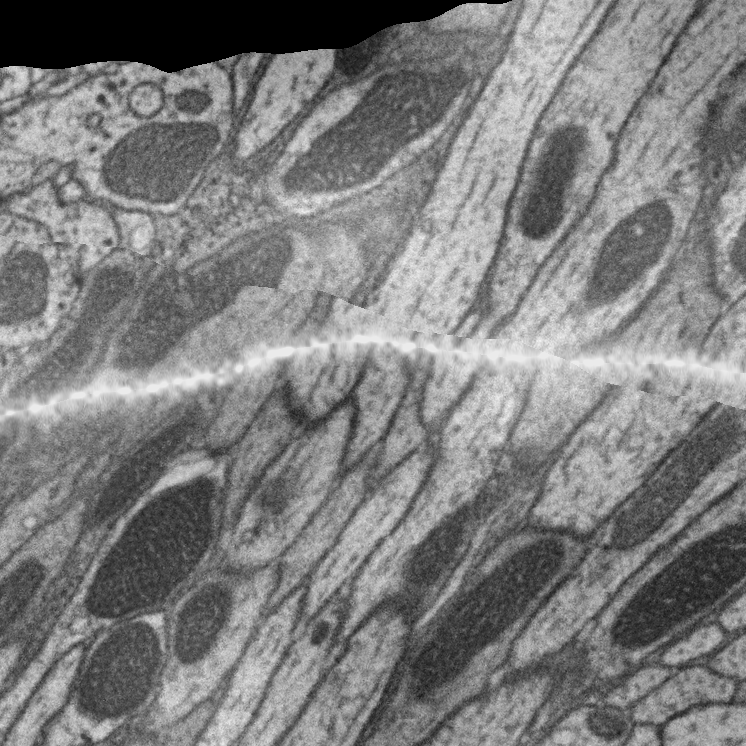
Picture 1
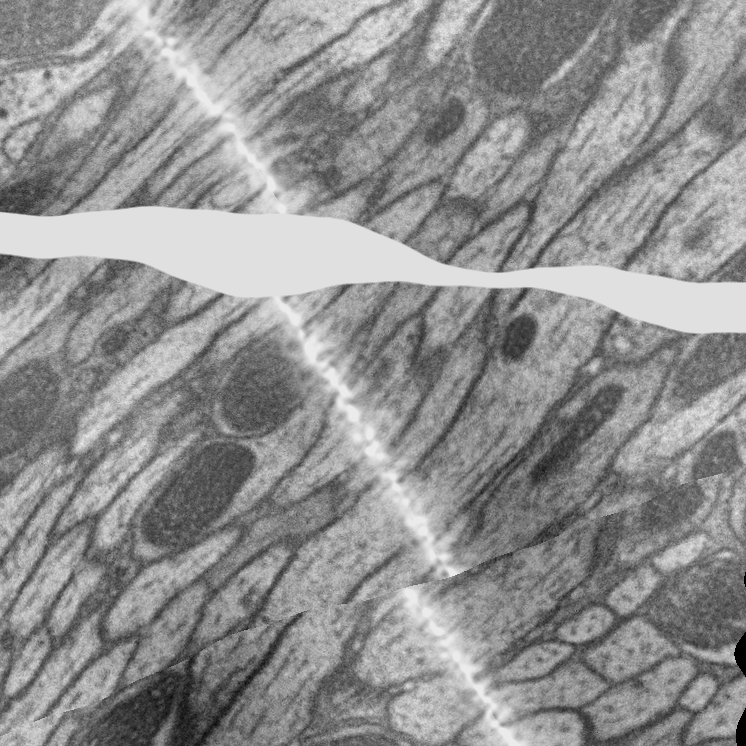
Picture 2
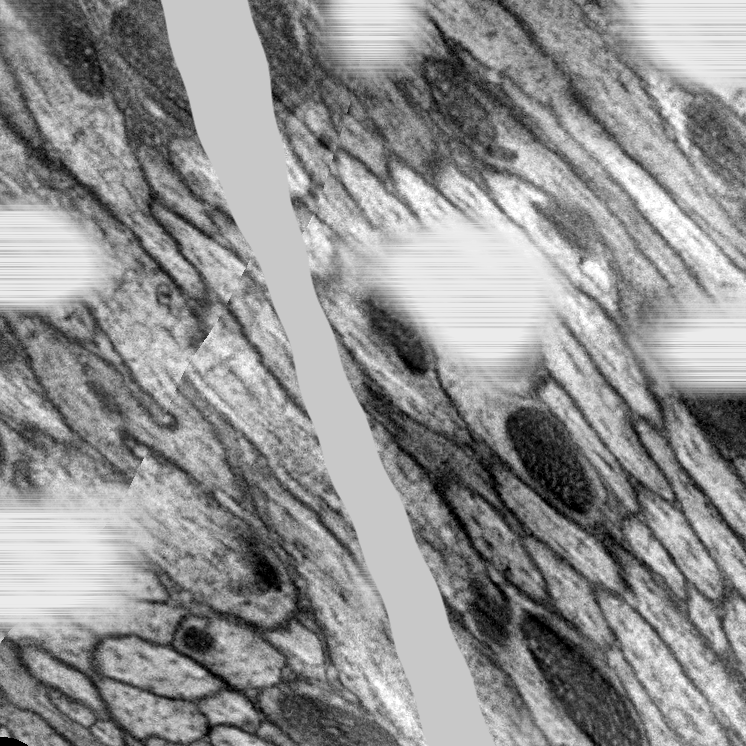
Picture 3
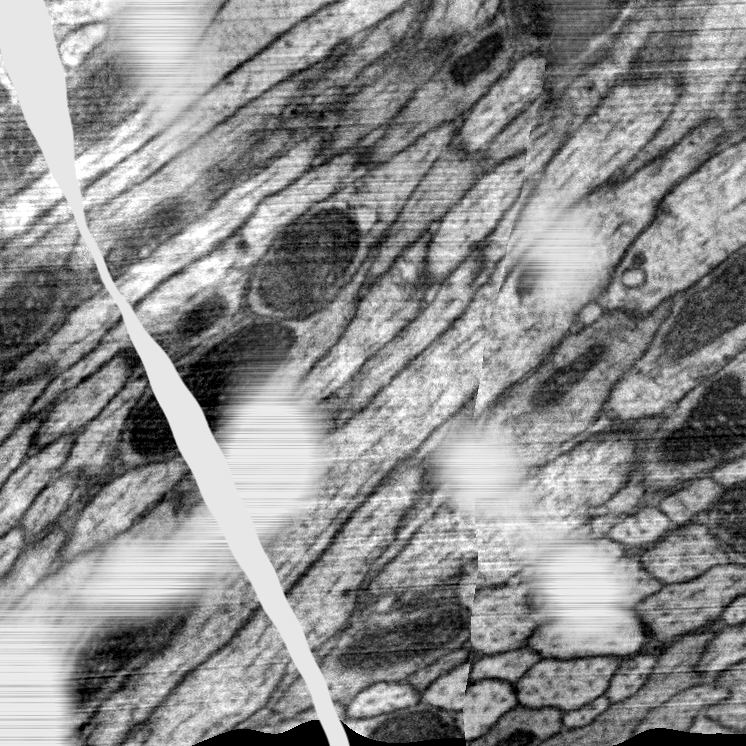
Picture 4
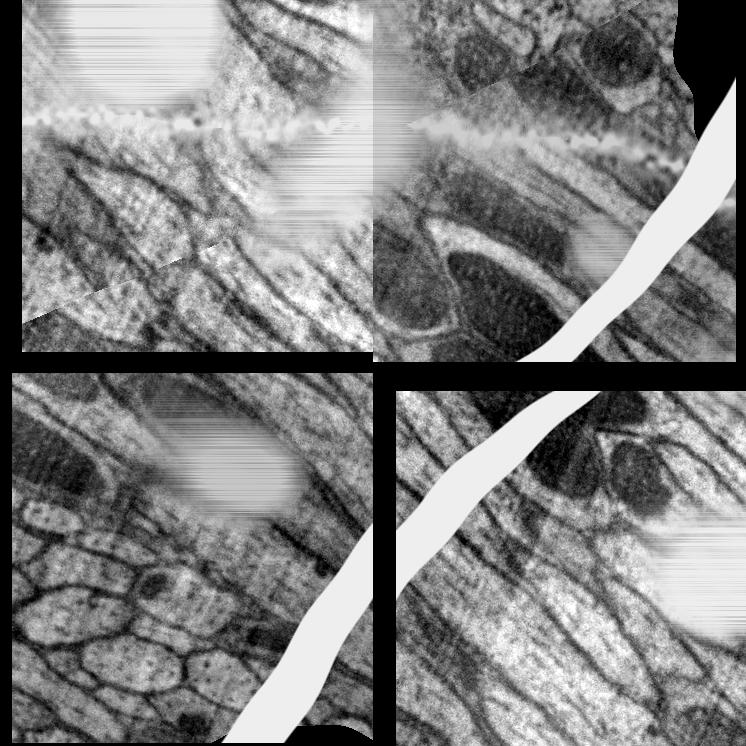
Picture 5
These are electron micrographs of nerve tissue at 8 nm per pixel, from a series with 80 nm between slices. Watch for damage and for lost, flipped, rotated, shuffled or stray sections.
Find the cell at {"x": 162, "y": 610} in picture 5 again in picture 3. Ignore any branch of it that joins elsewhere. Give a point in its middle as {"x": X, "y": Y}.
{"x": 234, "y": 652}

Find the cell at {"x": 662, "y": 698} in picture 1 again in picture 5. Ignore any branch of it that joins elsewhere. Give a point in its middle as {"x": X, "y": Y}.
{"x": 59, "y": 566}

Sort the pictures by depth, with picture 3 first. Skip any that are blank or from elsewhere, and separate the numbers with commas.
3, 2, 4, 5, 1

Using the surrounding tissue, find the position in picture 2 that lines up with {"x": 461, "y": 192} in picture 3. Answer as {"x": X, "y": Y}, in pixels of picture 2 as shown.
{"x": 325, "y": 181}

